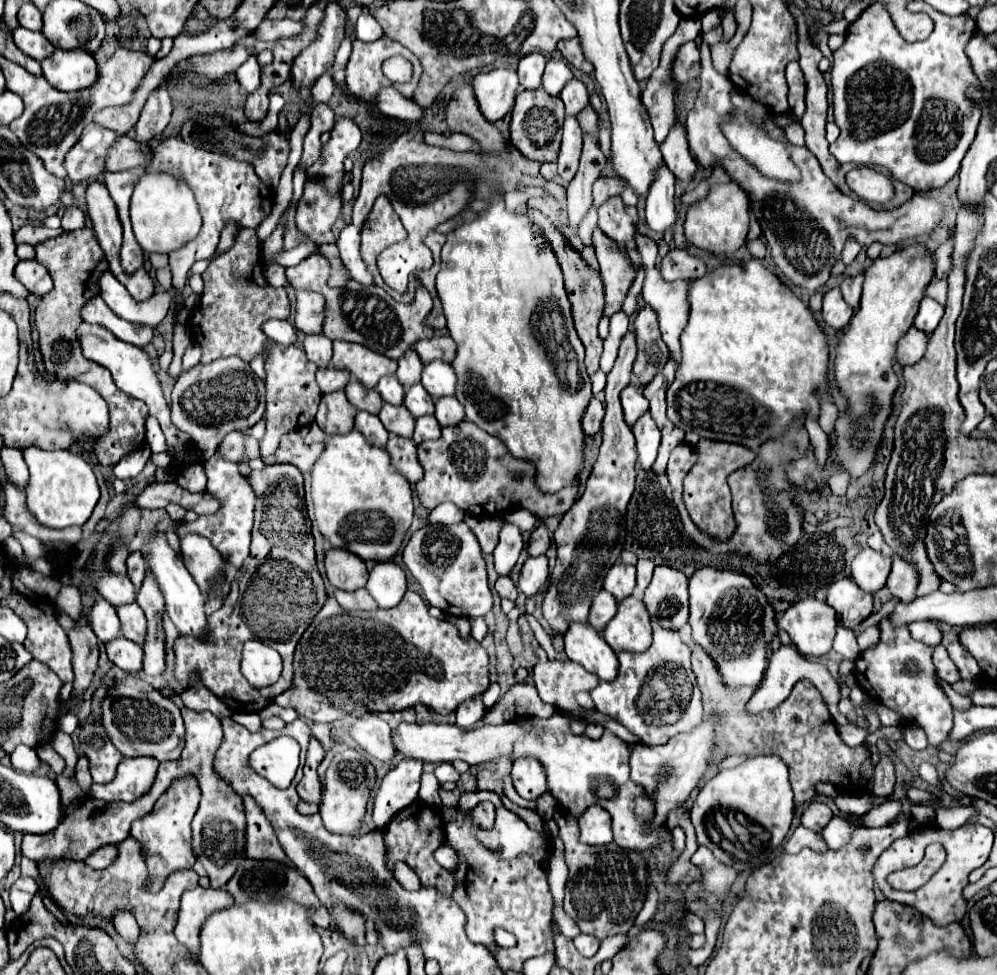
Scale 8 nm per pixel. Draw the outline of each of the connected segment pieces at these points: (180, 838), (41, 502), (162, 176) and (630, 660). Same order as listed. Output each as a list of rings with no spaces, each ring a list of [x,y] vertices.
[[[192,777],[174,781],[170,791],[166,791],[158,799],[154,809],[148,815],[144,815],[142,819],[136,819],[132,823],[130,835],[134,839],[138,839],[138,843],[142,843],[142,849],[146,855],[146,865],[150,867],[150,875],[152,875],[150,891],[158,891],[158,887],[162,887],[162,879],[166,879],[166,875],[170,875],[170,871],[190,869],[194,865],[196,857],[194,857],[194,849],[192,849],[191,822],[198,809],[198,799],[200,799],[198,785]]]
[[[28,447],[24,449],[24,459],[30,469],[28,491],[26,491],[28,509],[38,519],[38,523],[52,529],[84,525],[100,499],[100,489],[92,467],[80,455],[68,449],[44,451],[38,447]]]
[[[146,171],[138,179],[130,203],[130,219],[136,241],[144,253],[170,253],[176,247],[182,247],[182,243],[194,239],[202,225],[192,189],[180,175],[170,175],[164,171]]]
[[[654,625],[650,649],[642,653],[620,651],[618,661],[620,661],[618,677],[610,683],[602,681],[596,689],[590,691],[594,707],[600,713],[606,713],[610,719],[622,723],[630,733],[638,735],[646,745],[662,745],[670,737],[686,731],[686,727],[694,727],[694,723],[698,723],[698,719],[702,717],[702,693],[696,683],[696,675],[692,671],[692,649],[680,639],[678,631],[670,631],[660,625]]]

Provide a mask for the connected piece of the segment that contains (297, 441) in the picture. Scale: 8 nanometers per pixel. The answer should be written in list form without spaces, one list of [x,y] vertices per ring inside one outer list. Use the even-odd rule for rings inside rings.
[[[294,431],[294,435],[286,435],[286,439],[282,439],[278,451],[274,455],[270,455],[268,459],[264,459],[266,465],[276,465],[276,463],[290,463],[294,467],[298,467],[302,473],[308,473],[314,465],[314,461],[318,459],[318,455],[322,453],[324,443],[312,443],[312,445],[304,445],[302,437]]]

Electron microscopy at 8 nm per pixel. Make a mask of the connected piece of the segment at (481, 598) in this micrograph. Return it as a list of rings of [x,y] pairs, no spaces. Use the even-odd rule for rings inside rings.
[[[460,521],[454,525],[426,523],[410,537],[404,549],[404,565],[420,583],[424,599],[452,617],[478,617],[492,611],[492,593],[488,587],[486,561],[478,539],[470,527]]]

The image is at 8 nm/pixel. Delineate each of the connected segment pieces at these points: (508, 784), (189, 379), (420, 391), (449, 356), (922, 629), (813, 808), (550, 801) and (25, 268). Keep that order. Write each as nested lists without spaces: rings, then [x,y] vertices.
[[[506,777],[504,779],[504,795],[512,801],[512,803],[516,803],[516,805],[520,805],[520,807],[528,807],[528,809],[534,809],[534,803],[532,801],[526,801],[526,799],[522,799],[516,791],[514,791],[514,785],[512,785],[512,779],[510,777]]]
[[[240,357],[216,359],[184,371],[172,389],[172,423],[190,435],[202,461],[214,455],[222,439],[234,431],[246,431],[264,415],[264,381]]]
[[[422,383],[410,385],[410,387],[406,389],[404,405],[408,407],[408,411],[410,411],[414,417],[422,417],[422,415],[434,413],[434,401],[430,399],[430,395],[426,395],[426,389],[422,387]]]
[[[434,335],[430,339],[416,341],[414,343],[414,351],[420,355],[420,359],[424,363],[430,363],[434,359],[452,361],[454,359],[454,351],[456,351],[456,343],[452,341],[450,335]]]
[[[914,621],[908,625],[908,629],[916,641],[922,641],[930,647],[936,647],[942,639],[942,633],[934,621]]]
[[[812,801],[804,809],[804,813],[800,817],[800,823],[808,829],[822,829],[830,819],[832,819],[832,811],[828,809],[828,805],[824,805],[820,801]]]
[[[544,793],[544,795],[536,801],[536,813],[538,813],[544,821],[552,819],[554,809],[556,809],[556,799],[554,799],[550,793]]]
[[[26,259],[26,261],[20,261],[16,265],[16,271],[14,271],[16,279],[22,281],[22,285],[32,293],[32,295],[46,295],[50,289],[52,289],[52,277],[48,273],[48,269],[38,263],[36,259]]]

